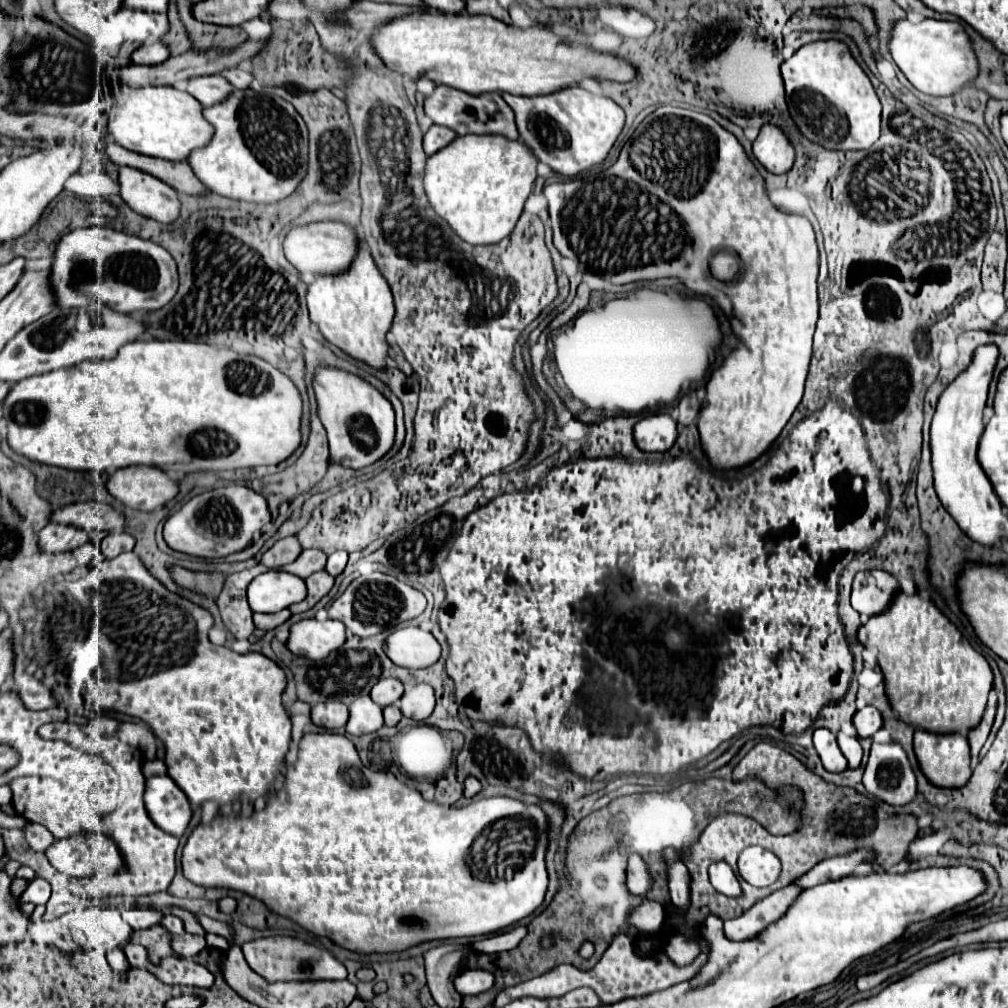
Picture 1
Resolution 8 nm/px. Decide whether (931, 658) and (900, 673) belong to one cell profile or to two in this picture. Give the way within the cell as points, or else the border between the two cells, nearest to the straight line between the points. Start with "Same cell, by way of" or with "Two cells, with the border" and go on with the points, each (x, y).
Same cell, by way of (917, 675)

